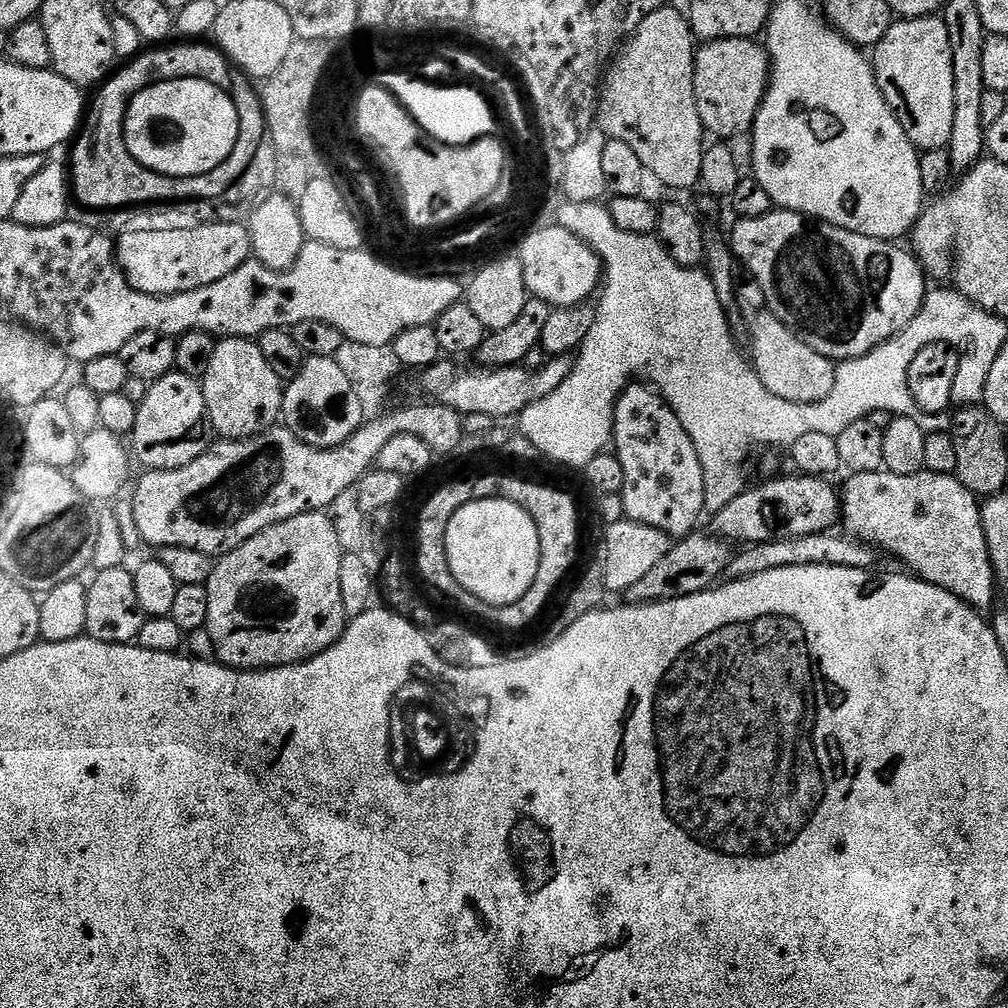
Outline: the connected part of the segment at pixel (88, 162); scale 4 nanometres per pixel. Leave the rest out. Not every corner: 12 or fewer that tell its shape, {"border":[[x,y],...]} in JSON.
{"border":[[100,116],[76,141],[77,203],[159,201],[163,173],[128,153],[125,118]]}

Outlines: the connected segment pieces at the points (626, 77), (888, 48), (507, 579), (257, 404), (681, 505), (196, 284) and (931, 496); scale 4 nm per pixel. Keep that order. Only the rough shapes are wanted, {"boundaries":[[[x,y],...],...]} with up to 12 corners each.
{"boundaries":[[[654,10],[602,77],[599,127],[701,183],[698,40]],[[940,14],[897,19],[875,44],[888,103],[920,150],[948,148],[954,50]],[[499,494],[450,518],[454,578],[488,604],[518,602],[539,532]],[[221,339],[208,420],[243,440],[281,419],[286,384],[255,339]],[[663,392],[618,398],[627,519],[672,538],[706,512],[700,451]],[[240,228],[118,236],[138,291],[195,293],[248,263]],[[855,473],[851,531],[977,609],[998,577],[955,475]]]}

